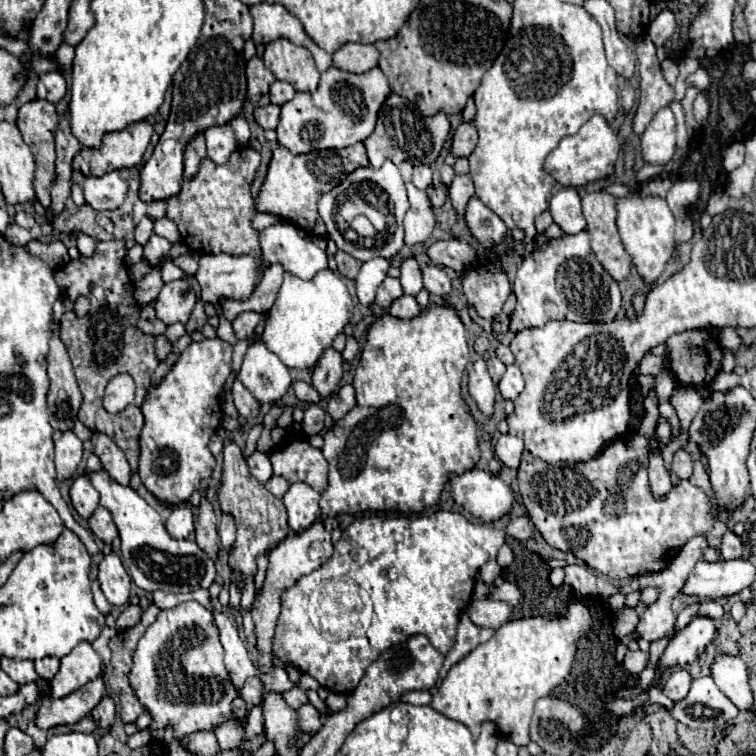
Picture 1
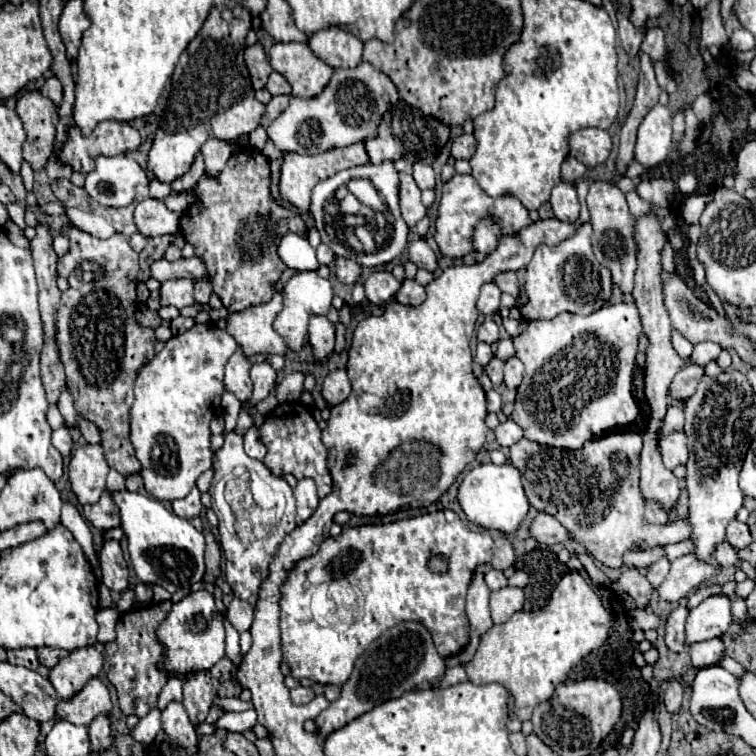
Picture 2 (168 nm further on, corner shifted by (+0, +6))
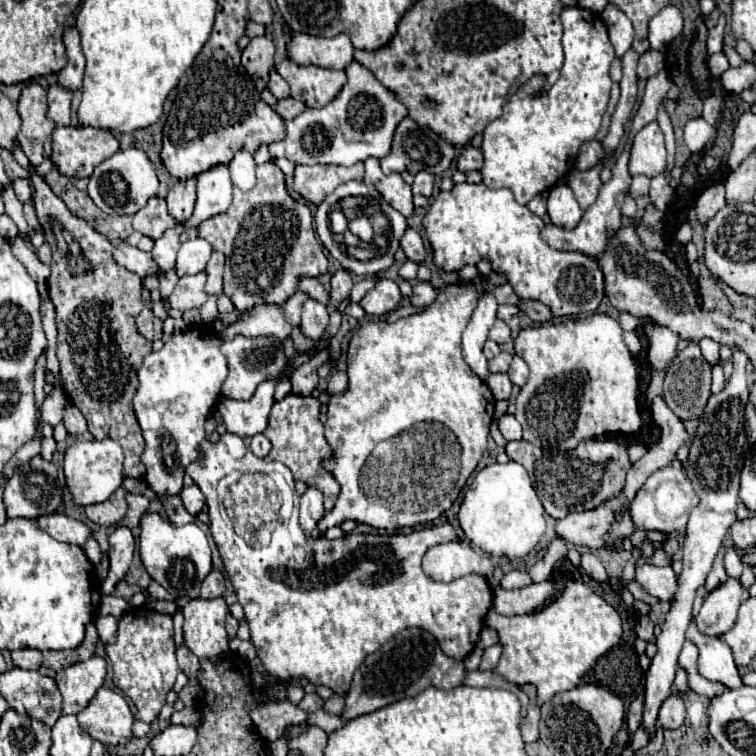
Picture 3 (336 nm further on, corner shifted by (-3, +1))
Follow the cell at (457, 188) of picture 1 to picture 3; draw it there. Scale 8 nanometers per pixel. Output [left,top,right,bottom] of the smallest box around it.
[422,183,604,317]

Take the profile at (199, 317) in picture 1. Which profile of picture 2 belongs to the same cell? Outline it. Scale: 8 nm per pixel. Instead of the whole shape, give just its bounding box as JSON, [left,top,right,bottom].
[193,280,213,306]

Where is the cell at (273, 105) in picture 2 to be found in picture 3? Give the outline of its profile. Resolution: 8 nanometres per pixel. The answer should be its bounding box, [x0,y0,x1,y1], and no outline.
[276,97,306,121]

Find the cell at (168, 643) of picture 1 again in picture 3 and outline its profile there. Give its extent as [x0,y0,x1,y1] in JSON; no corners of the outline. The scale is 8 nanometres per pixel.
[182,599,228,659]

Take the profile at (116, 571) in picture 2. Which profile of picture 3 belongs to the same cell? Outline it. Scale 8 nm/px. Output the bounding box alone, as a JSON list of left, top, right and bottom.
[102,527,136,595]

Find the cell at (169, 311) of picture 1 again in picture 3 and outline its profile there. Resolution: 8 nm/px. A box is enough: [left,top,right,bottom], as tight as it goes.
[168,271,208,311]

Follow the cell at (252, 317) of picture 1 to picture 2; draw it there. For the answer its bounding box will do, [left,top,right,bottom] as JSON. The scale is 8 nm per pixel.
[181,148,307,312]

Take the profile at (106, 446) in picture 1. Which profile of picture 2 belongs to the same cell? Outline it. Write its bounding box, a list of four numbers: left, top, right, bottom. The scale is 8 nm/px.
[81,418,101,444]

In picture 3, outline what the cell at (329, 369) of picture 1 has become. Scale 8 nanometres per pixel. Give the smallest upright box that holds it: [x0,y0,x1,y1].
[300,299,328,341]

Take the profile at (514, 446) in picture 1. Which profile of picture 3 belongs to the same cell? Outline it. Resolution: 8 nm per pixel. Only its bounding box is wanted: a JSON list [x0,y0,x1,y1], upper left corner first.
[496,413,522,441]

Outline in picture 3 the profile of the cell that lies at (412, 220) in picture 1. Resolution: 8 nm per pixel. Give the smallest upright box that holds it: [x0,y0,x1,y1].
[364,157,414,217]

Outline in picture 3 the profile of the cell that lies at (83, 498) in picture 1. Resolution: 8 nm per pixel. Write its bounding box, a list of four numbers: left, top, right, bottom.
[62,437,124,507]

